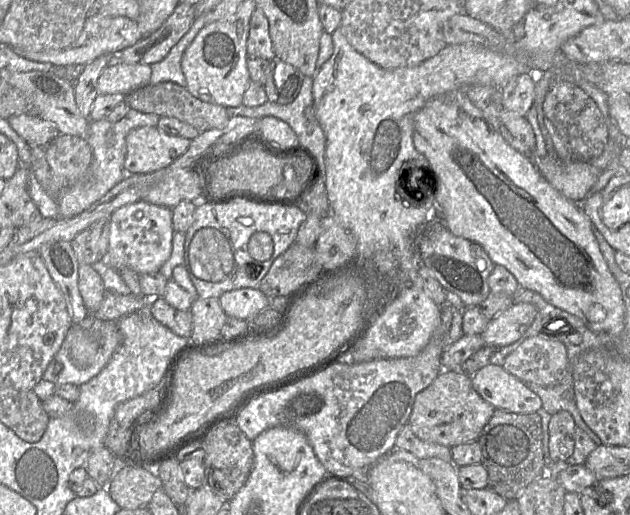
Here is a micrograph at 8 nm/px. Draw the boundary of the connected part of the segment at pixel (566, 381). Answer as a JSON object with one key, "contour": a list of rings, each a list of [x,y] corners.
{"contour":[[[571,365],[564,378],[556,385],[540,386],[525,383],[529,389],[537,394],[542,401],[542,408],[553,415],[559,411],[568,411],[574,419],[576,426],[580,427],[597,445],[601,445],[600,438],[591,430],[580,415],[575,402],[574,381],[571,376]]]}

